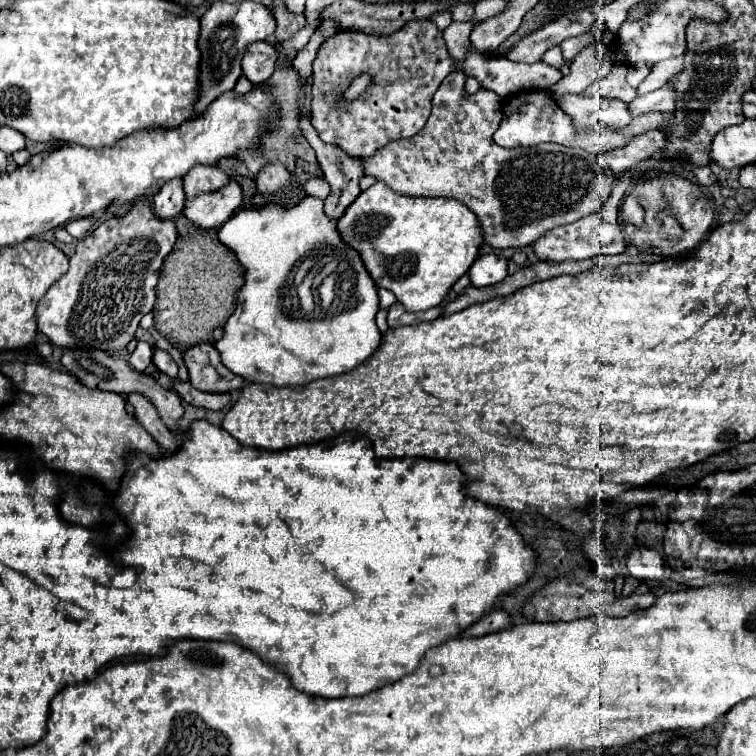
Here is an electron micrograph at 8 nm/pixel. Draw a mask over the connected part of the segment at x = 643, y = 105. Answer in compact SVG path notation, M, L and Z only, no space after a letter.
M664 86L650 94L636 96L628 106L632 114L644 114L644 112L654 112L654 110L674 114L676 112L676 92L670 86Z

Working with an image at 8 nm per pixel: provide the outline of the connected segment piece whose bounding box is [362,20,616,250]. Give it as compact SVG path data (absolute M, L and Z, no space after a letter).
M452 22L442 34L444 34L444 42L446 42L446 48L448 48L448 54L452 56L454 60L454 72L448 74L444 78L444 82L440 84L440 88L436 90L434 98L432 98L432 114L426 122L426 126L414 136L414 138L402 138L402 140L392 140L390 144L386 144L384 148L376 150L372 156L368 158L362 158L362 166L364 166L364 174L366 176L372 176L376 180L382 180L388 188L392 188L394 192L398 194L408 194L408 196L442 196L442 198L454 198L458 202L462 202L464 206L468 206L480 220L480 230L482 230L482 238L488 246L492 248L516 248L516 250L522 250L526 246L532 246L544 232L556 228L556 226L564 226L564 224L570 224L570 222L576 222L584 216L590 216L594 212L600 212L602 210L602 204L610 198L610 192L612 192L612 186L616 182L616 174L606 166L606 158L604 156L592 156L590 152L586 150L580 150L580 148L566 148L566 146L534 146L534 148L516 148L516 150L506 150L506 148L500 148L494 140L492 140L492 134L496 132L498 124L502 122L502 110L500 110L500 96L492 90L486 90L486 88L480 88L476 94L466 94L464 90L464 60L468 56L468 38L470 38L470 32L474 28L474 22Z

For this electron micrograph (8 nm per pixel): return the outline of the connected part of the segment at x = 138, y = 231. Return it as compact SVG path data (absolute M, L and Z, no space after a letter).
M140 200L140 204L132 206L126 216L116 216L102 222L96 230L92 230L92 234L78 242L76 254L70 258L70 270L38 302L38 330L60 348L102 350L108 354L118 354L120 350L124 350L134 338L142 316L146 316L154 308L154 288L158 284L160 266L164 258L172 252L176 236L178 234L174 222L156 218L150 210L148 200Z

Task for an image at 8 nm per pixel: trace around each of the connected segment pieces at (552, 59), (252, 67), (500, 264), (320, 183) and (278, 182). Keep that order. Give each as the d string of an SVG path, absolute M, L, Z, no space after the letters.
M552 46L550 50L546 50L546 54L542 56L542 60L546 64L554 66L554 68L560 68L560 64L562 64L562 52L560 52L560 48L558 46Z
M266 40L254 42L244 52L242 72L252 84L262 84L274 72L276 60L278 60L278 52L272 44L268 44Z
M496 254L478 256L476 262L470 266L468 276L474 286L492 286L508 276L508 260Z
M308 180L306 184L302 184L300 186L306 194L312 194L312 196L316 196L316 198L326 198L328 196L328 192L330 192L330 188L328 188L328 184L324 182L324 180Z
M280 162L262 168L256 178L256 186L258 186L260 194L276 194L278 190L282 190L288 184L290 184L288 170Z

